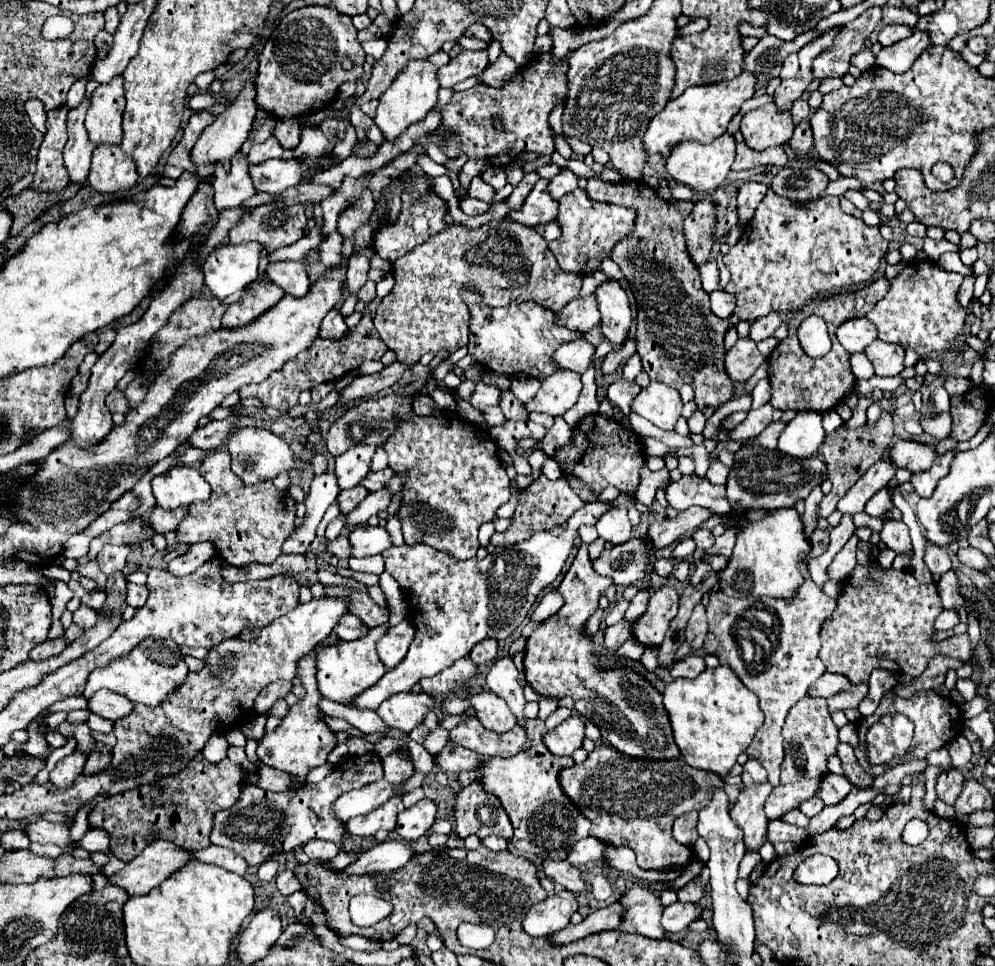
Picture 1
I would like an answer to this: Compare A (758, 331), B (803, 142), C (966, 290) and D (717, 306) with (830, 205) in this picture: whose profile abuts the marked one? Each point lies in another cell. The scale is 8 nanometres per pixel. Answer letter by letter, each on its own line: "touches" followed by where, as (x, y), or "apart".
A: touches (767, 314)
B: apart
C: apart
D: touches (734, 298)

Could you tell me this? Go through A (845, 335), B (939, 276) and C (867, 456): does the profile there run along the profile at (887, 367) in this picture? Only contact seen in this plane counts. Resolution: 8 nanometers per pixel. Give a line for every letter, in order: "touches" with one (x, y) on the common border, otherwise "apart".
A: touches (870, 343)
B: touches (890, 343)
C: apart

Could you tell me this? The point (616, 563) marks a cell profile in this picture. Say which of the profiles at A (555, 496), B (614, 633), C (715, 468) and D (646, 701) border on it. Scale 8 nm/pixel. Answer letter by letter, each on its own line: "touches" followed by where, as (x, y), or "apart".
A: apart
B: apart
C: apart
D: touches (600, 574)

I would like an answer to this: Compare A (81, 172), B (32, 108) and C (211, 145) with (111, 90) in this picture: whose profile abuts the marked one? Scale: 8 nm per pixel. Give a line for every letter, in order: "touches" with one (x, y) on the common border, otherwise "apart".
A: touches (84, 123)
B: apart
C: apart

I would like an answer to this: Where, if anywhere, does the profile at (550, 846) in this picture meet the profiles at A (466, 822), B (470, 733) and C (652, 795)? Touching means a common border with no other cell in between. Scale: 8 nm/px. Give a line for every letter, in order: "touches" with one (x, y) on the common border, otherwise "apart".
A: touches (500, 804)
B: touches (504, 758)
C: touches (573, 802)

